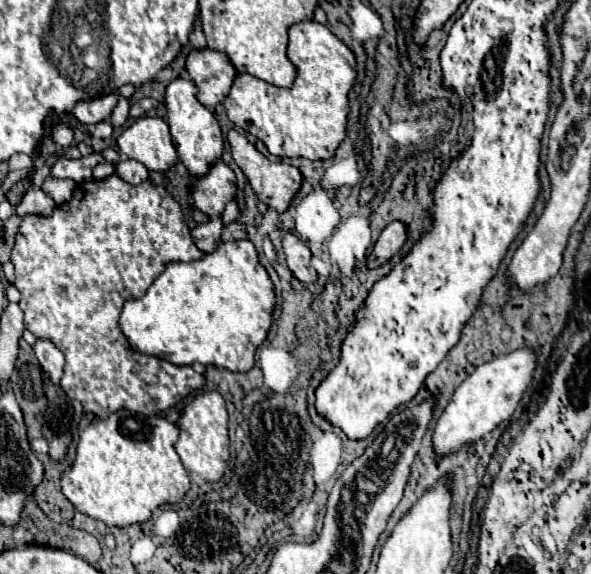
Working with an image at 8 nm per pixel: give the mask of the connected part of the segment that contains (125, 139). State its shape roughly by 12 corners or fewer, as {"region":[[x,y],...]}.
{"region":[[141,116],[117,138],[147,170],[177,162],[169,126]]}

